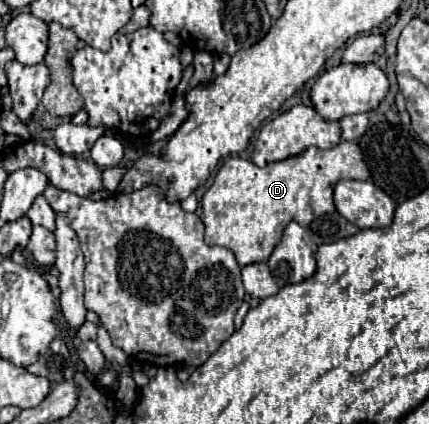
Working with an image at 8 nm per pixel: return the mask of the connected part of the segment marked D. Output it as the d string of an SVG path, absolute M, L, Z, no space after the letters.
M342 140L338 146L328 148L328 150L310 146L302 154L290 156L280 162L272 162L264 168L244 158L228 158L218 170L214 184L206 190L202 198L202 220L206 224L206 242L210 246L230 248L236 254L236 260L240 266L246 266L252 262L266 262L270 252L274 250L274 244L278 244L282 236L282 228L286 228L288 222L296 220L302 226L308 226L314 218L336 210L334 200L332 200L332 190L336 182L340 182L342 178L346 180L368 180L370 178L370 170L364 162L364 154L360 146L354 142L346 142L346 140Z

